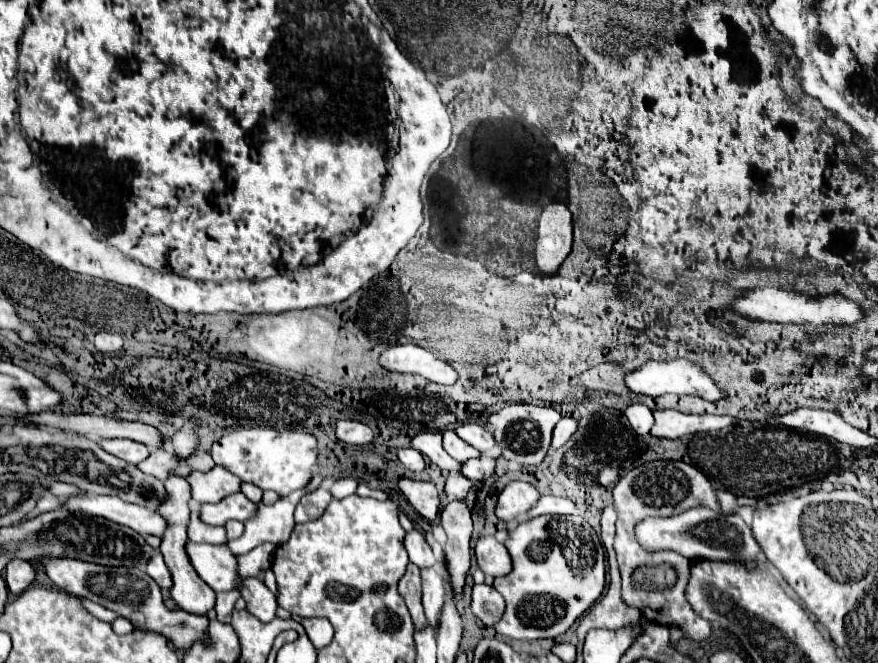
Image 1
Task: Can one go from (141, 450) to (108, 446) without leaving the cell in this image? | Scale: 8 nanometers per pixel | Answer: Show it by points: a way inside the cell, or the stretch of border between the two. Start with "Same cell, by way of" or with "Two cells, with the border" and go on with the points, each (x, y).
Same cell, by way of (126, 446)

